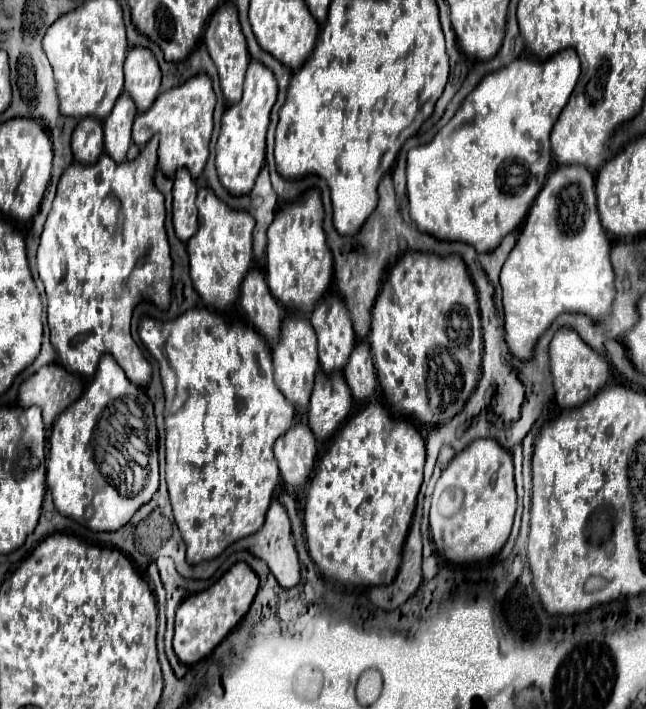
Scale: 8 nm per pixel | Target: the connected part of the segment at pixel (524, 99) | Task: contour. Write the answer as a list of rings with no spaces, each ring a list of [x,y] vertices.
[[[562,51],[548,61],[516,59],[502,71],[484,77],[430,143],[408,151],[406,197],[416,227],[438,241],[468,243],[476,253],[494,251],[508,233],[518,229],[550,171],[550,129],[566,107],[578,75],[580,65],[576,53]]]

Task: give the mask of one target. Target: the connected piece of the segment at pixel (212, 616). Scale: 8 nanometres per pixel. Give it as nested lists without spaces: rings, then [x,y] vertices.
[[[236,563],[216,585],[210,589],[190,595],[176,611],[176,633],[174,633],[174,651],[184,665],[198,663],[212,655],[212,651],[220,645],[220,641],[240,623],[240,619],[248,613],[254,595],[258,589],[256,573],[244,565]]]

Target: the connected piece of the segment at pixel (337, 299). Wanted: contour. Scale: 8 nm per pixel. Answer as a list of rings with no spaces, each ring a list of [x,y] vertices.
[[[338,293],[326,295],[310,315],[310,323],[318,337],[320,369],[326,375],[332,375],[334,371],[344,371],[356,337],[342,297]]]

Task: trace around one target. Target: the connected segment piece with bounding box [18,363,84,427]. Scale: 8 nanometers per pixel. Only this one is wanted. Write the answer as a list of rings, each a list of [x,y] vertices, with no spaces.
[[[50,363],[22,383],[18,403],[22,407],[30,405],[42,407],[46,427],[52,427],[62,409],[78,401],[82,391],[84,387],[78,375],[68,373],[58,363]]]

